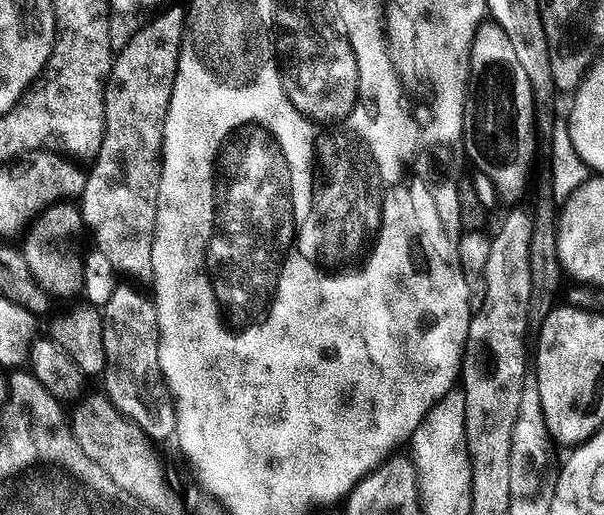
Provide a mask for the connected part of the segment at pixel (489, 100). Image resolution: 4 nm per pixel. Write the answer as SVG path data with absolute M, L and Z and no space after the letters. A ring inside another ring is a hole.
M496 23L478 25L473 36L465 111L463 139L468 164L473 164L476 172L491 179L502 202L520 202L517 200L525 191L525 184L529 181L529 164L533 161L533 153L529 150L529 129L531 133L535 125L535 102L527 71L519 67L511 39L507 39Z

